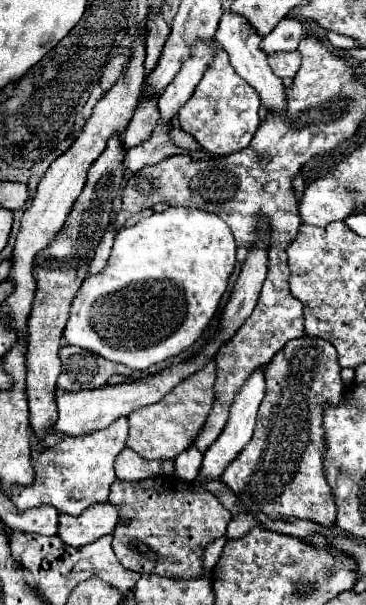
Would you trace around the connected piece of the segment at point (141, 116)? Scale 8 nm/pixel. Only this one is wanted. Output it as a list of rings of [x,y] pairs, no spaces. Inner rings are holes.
[[[145,98],[145,102],[141,102],[127,126],[127,130],[121,136],[123,148],[129,150],[133,146],[139,146],[143,140],[147,140],[153,132],[153,128],[157,126],[159,120],[159,110],[157,110],[157,98]]]

